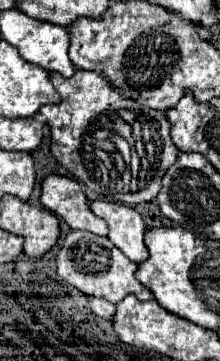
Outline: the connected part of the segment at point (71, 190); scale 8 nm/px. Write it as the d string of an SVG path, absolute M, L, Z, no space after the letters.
M48 176L42 182L42 204L64 218L64 222L72 230L86 230L98 236L108 234L108 226L104 220L96 218L88 206L88 198L82 192L82 186L66 176Z

